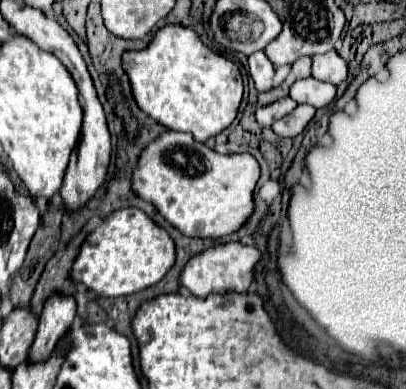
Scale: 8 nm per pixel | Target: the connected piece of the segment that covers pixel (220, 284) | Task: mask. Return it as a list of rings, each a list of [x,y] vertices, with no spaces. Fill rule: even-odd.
[[[225,243],[215,245],[199,255],[195,255],[181,273],[181,285],[187,287],[195,297],[207,297],[211,293],[247,293],[255,275],[255,265],[261,259],[261,251],[257,247],[249,247],[243,243]]]

